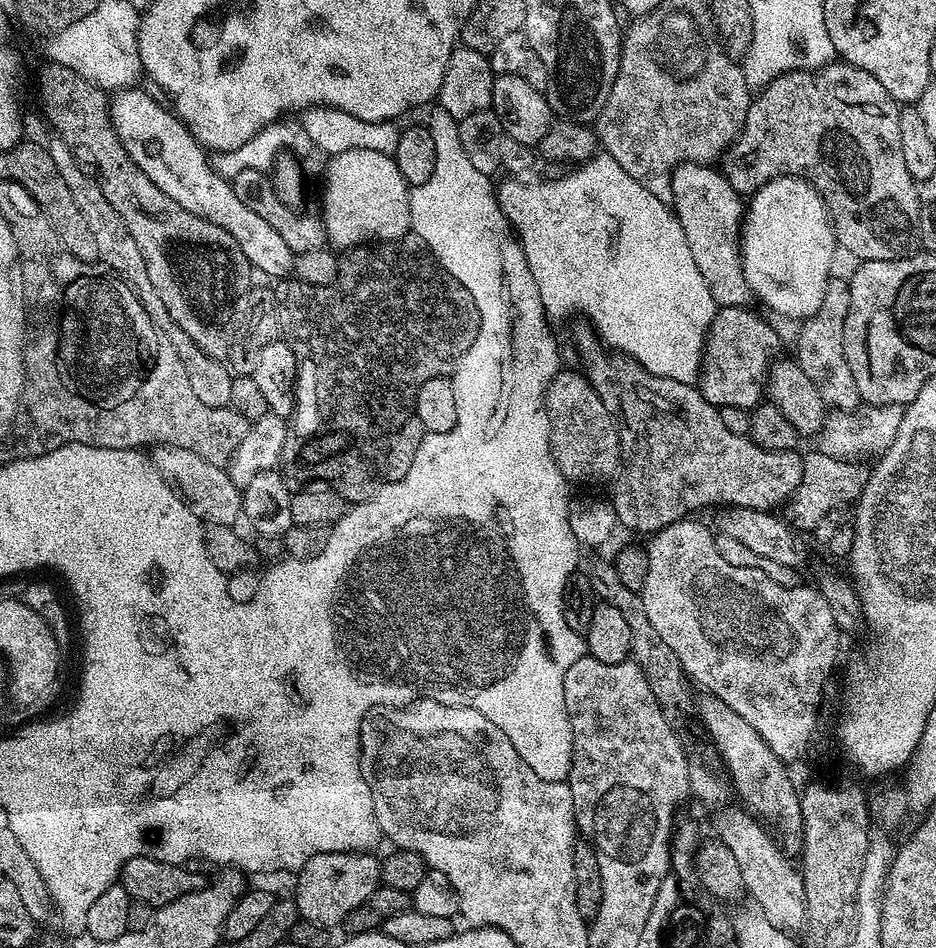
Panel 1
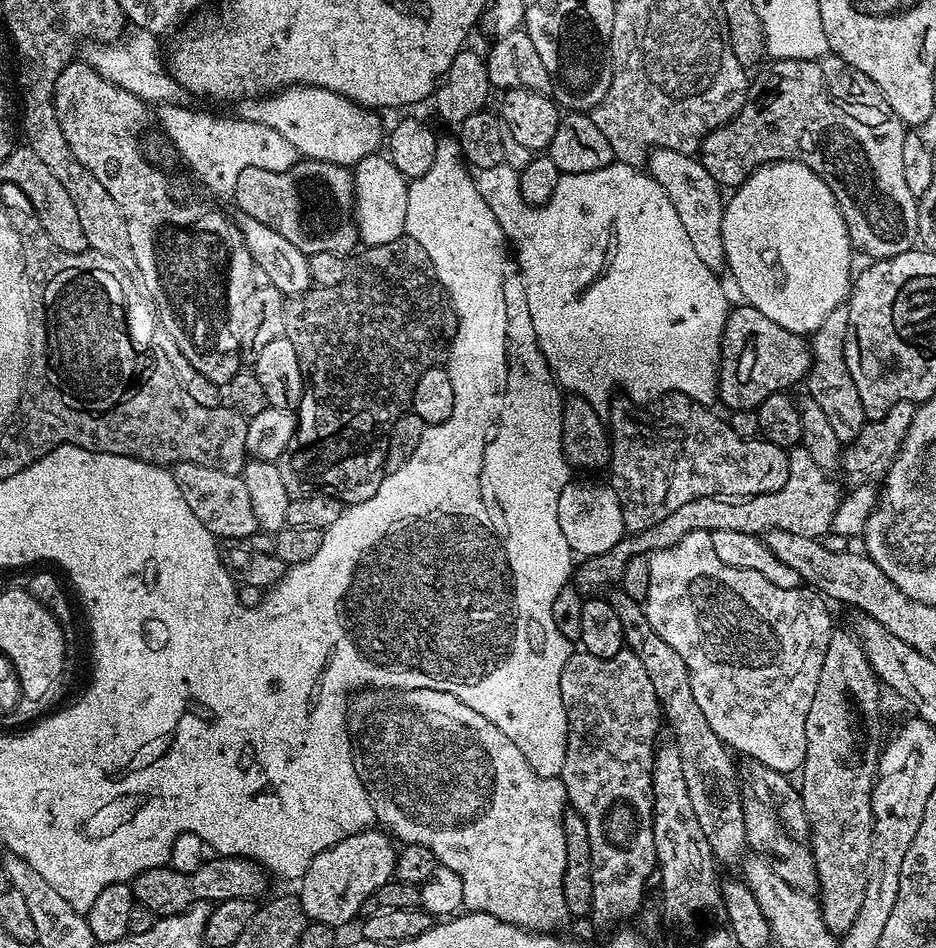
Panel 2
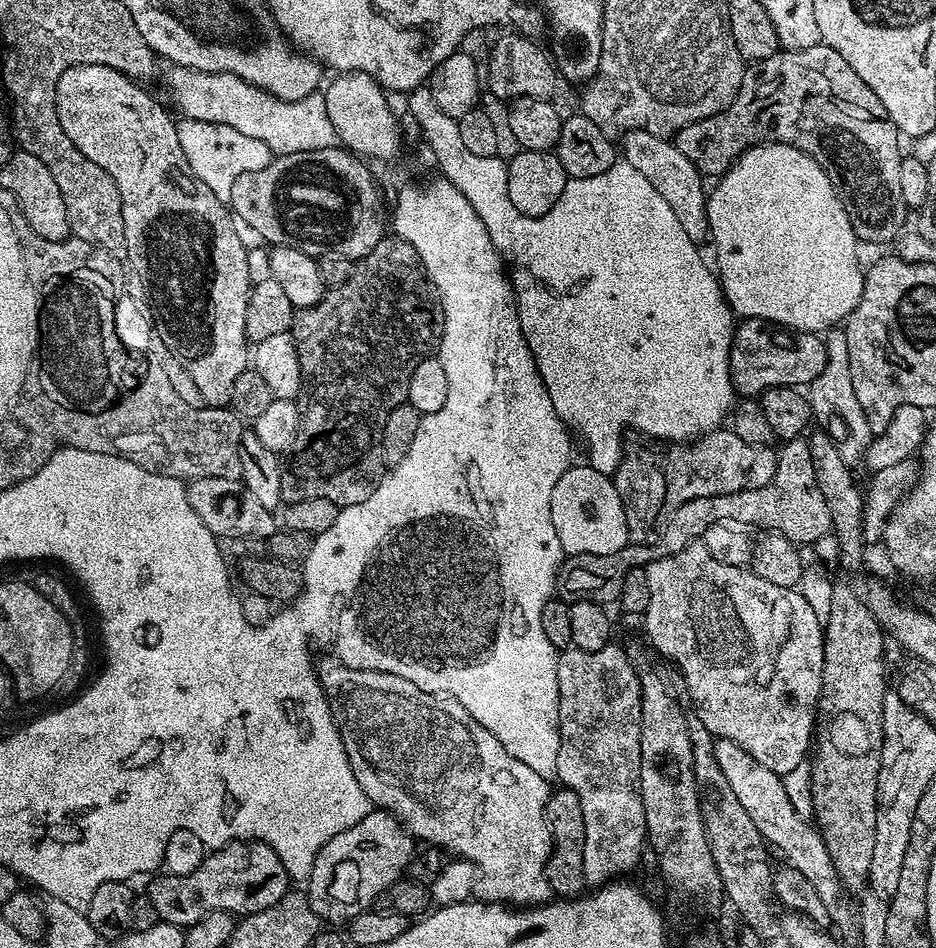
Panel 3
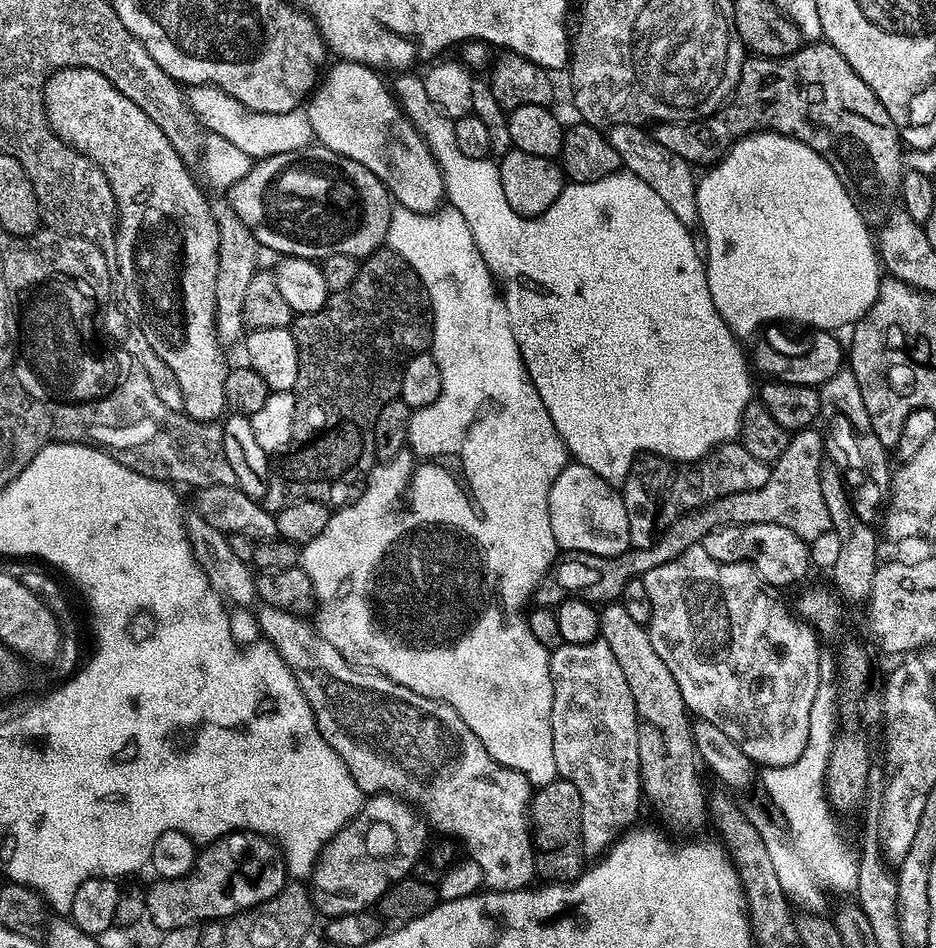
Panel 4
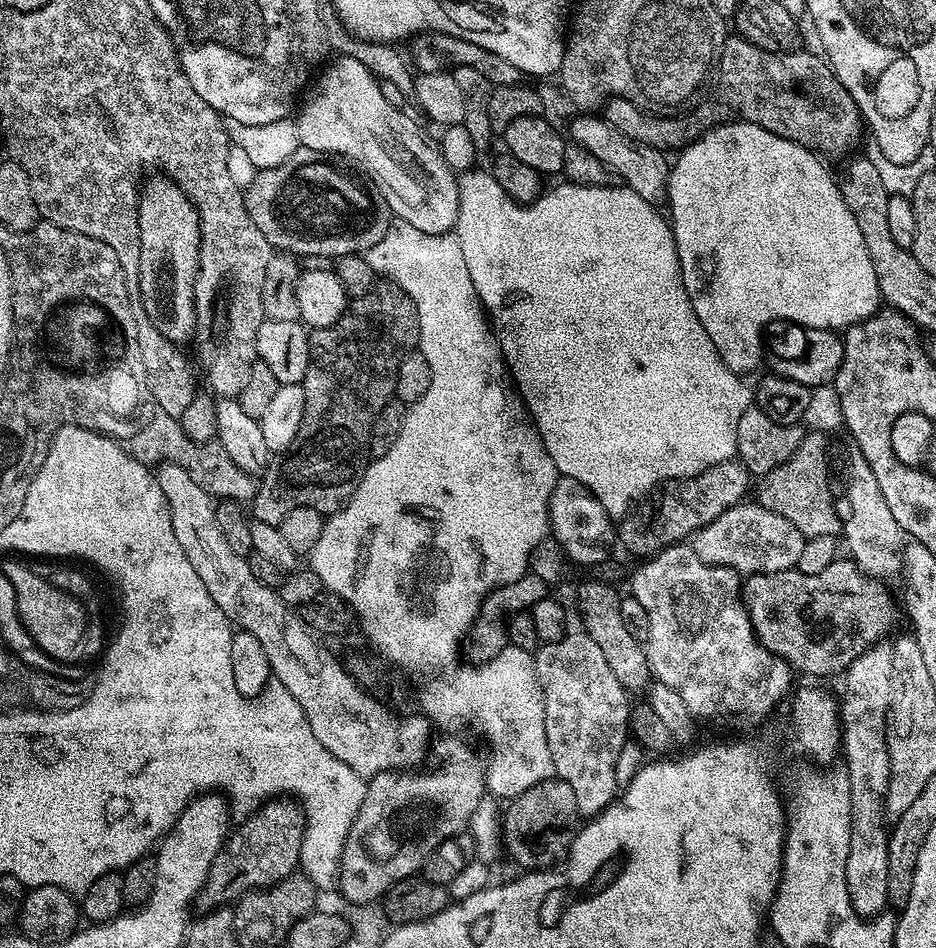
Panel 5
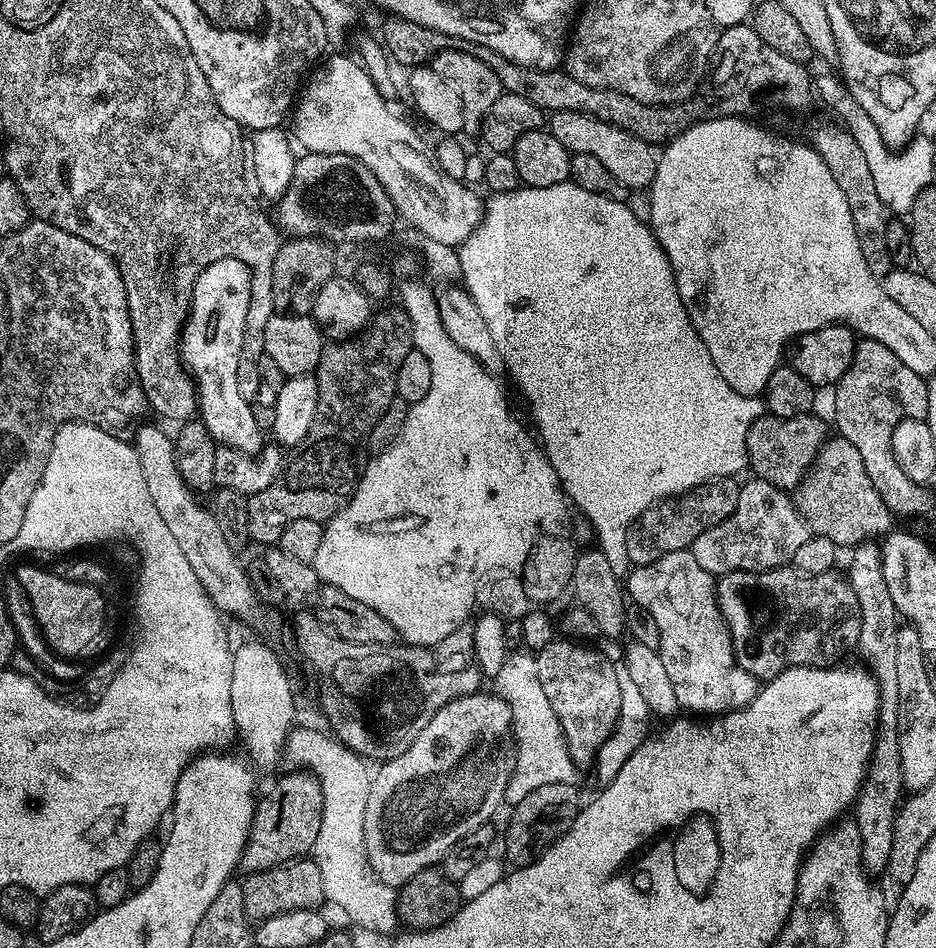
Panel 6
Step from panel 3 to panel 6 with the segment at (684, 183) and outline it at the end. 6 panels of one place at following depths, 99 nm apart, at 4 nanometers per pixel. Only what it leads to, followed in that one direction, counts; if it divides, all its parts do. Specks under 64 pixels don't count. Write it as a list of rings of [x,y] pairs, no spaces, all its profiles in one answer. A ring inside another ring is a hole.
[[[574,110],[551,113],[550,130],[554,138],[566,146],[569,154],[594,154],[594,158],[598,158],[598,162],[602,162],[602,166],[606,166],[606,170],[610,170],[610,174],[614,174],[614,178],[618,178],[618,182],[625,184],[629,190],[647,190],[652,187],[658,156],[653,145],[647,144],[642,138],[634,138],[634,134],[610,122]]]

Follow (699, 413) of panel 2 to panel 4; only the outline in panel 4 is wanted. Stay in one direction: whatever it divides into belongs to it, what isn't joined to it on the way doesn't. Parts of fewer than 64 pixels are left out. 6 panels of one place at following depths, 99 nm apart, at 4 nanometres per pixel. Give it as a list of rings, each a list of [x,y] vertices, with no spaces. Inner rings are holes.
[[[739,442],[721,444],[701,460],[663,465],[665,468],[633,467],[622,482],[622,497],[629,519],[629,542],[633,548],[648,548],[679,516],[714,502],[724,495],[762,487],[769,474],[769,465],[754,458]]]

